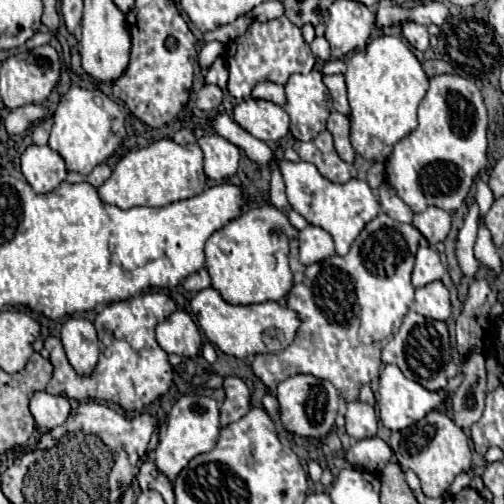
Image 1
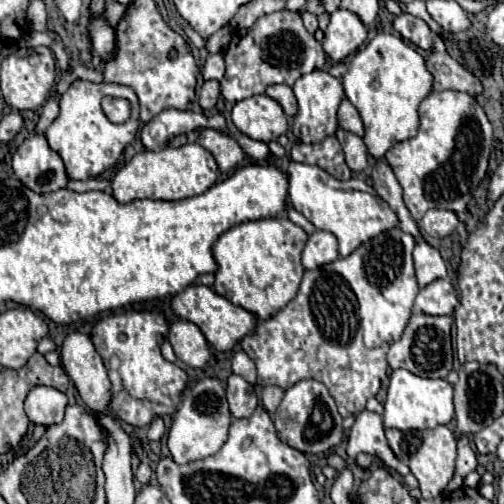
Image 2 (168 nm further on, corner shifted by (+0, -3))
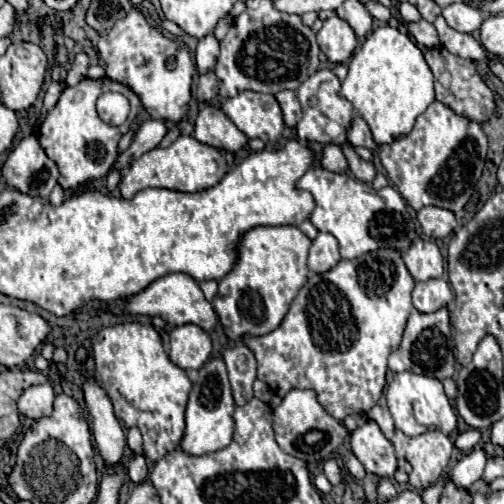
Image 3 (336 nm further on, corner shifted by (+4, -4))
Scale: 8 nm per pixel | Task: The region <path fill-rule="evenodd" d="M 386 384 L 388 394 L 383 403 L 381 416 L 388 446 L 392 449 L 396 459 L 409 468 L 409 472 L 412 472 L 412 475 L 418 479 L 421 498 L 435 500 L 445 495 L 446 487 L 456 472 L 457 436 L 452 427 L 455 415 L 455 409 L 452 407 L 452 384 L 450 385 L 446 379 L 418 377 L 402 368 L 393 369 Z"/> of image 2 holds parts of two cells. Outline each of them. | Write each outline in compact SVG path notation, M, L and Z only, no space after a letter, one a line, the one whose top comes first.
M393 369L387 379L386 401L383 403L383 427L399 431L433 429L436 425L452 425L455 409L452 407L452 384L446 379L427 379L411 371Z
M436 425L433 429L412 431L385 428L385 436L396 459L418 479L421 498L435 500L445 495L446 487L456 472L457 436L452 425Z

